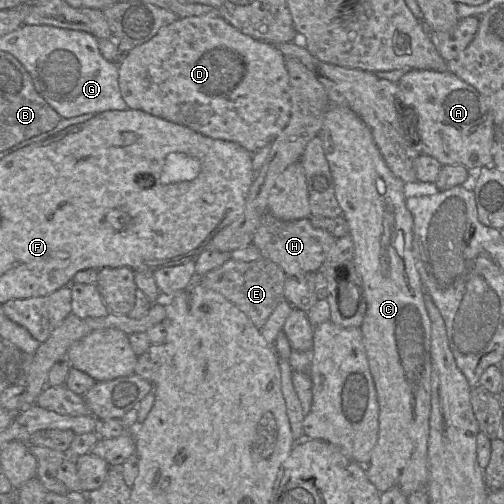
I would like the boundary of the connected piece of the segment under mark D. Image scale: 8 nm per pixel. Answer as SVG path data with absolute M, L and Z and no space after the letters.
M220 15L179 17L148 42L135 46L118 68L120 92L129 109L144 111L213 139L235 142L250 153L271 144L290 118L289 78L282 52L241 33Z

